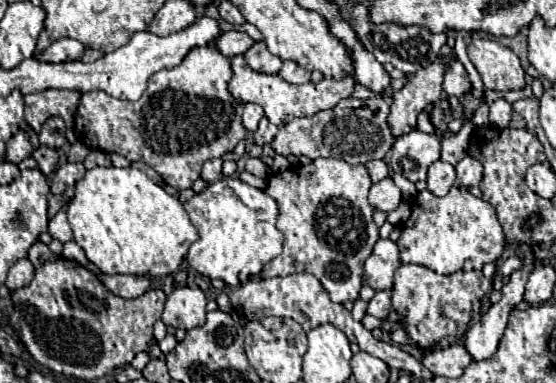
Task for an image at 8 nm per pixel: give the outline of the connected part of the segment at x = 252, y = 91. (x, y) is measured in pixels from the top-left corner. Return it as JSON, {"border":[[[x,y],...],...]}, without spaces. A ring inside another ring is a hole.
{"border":[[[234,55],[230,59],[232,65],[232,79],[228,81],[228,91],[234,95],[234,99],[238,103],[258,103],[266,117],[270,119],[270,123],[274,125],[286,125],[290,123],[294,117],[310,117],[316,111],[334,107],[340,99],[348,99],[354,87],[354,79],[342,79],[342,81],[334,81],[334,79],[322,79],[320,83],[308,83],[308,85],[292,85],[292,83],[284,83],[284,79],[280,79],[280,75],[260,75],[258,71],[252,71],[244,59],[244,55]]]}

